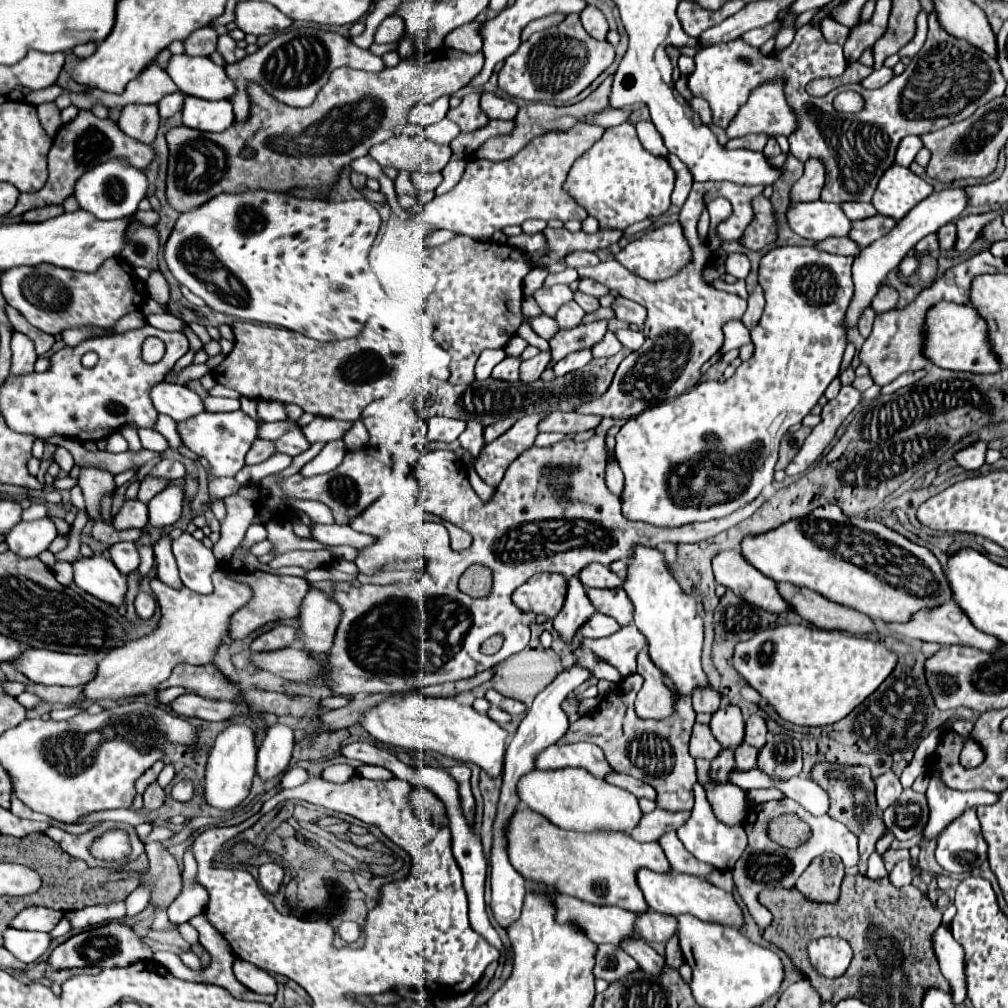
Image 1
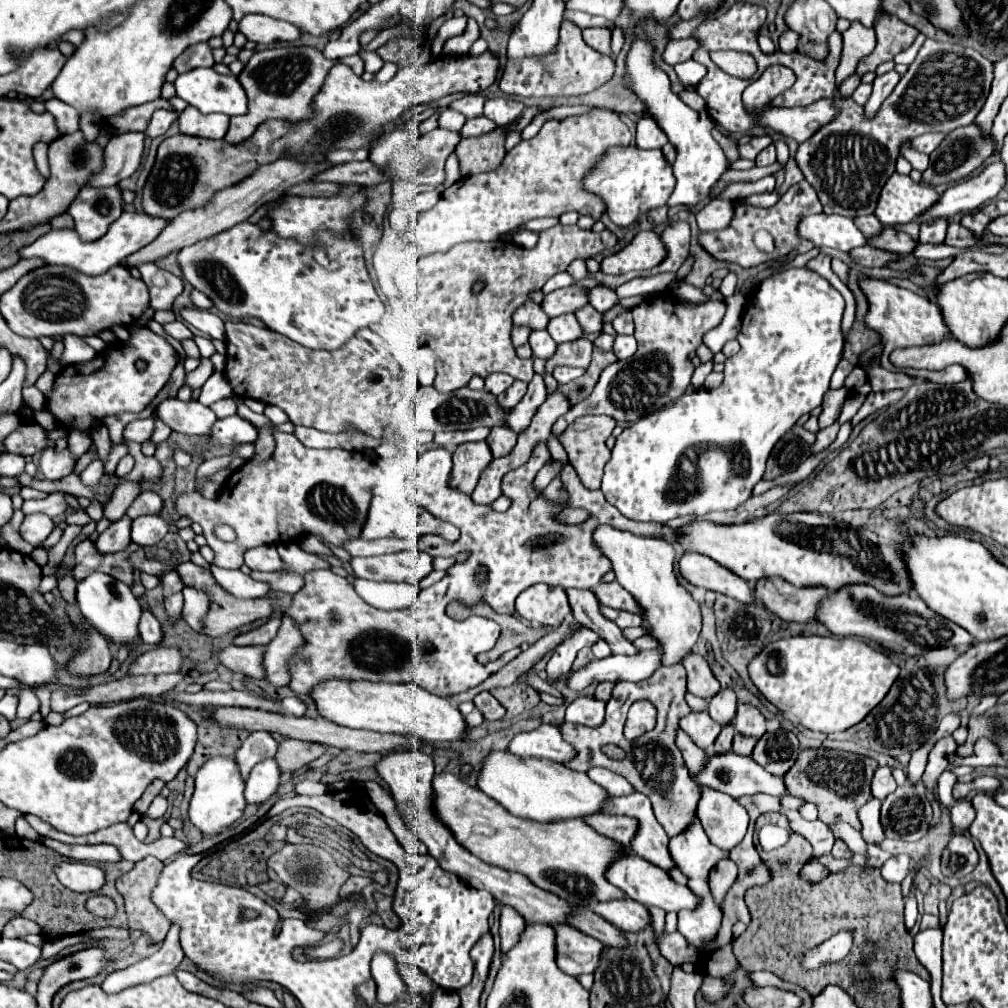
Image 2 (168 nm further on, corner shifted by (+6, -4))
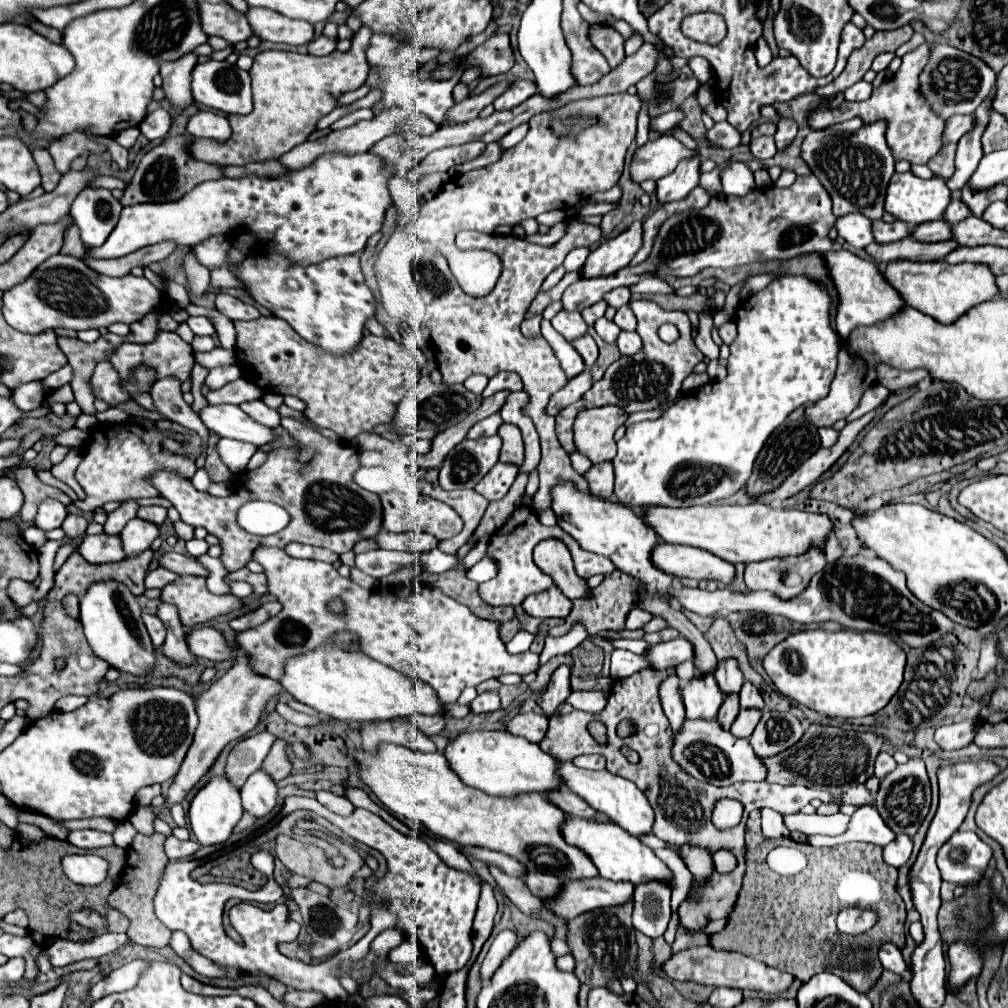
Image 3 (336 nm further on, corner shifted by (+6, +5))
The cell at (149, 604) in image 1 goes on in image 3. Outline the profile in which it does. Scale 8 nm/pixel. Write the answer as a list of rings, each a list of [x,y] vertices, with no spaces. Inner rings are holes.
[[[144,612],[144,614],[142,614],[142,620],[144,620],[146,628],[148,628],[148,634],[150,634],[154,646],[156,646],[156,648],[162,646],[164,638],[166,638],[166,628],[164,628],[164,624],[158,620],[158,616]]]

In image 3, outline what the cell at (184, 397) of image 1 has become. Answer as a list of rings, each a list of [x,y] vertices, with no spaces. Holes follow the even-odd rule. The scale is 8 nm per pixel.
[[[232,404],[206,406],[200,410],[198,416],[204,422],[204,426],[210,432],[216,432],[218,436],[244,440],[254,446],[264,446],[276,438],[270,428],[254,422],[238,406],[232,406]]]

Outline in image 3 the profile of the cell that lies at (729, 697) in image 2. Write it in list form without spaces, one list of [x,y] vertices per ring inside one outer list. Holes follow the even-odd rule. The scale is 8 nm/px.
[[[724,660],[718,664],[714,678],[718,682],[718,688],[722,690],[724,696],[728,694],[738,694],[742,688],[742,672],[736,666],[736,660]]]

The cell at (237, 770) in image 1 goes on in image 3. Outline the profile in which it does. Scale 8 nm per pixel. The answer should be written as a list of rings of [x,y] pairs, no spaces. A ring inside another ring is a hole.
[[[222,774],[222,776],[212,776],[208,780],[208,784],[198,790],[198,794],[194,796],[194,800],[190,804],[188,820],[190,820],[192,832],[196,834],[196,838],[202,846],[222,844],[232,834],[232,828],[238,824],[242,812],[244,812],[244,808],[240,802],[240,790],[228,780],[228,776]]]

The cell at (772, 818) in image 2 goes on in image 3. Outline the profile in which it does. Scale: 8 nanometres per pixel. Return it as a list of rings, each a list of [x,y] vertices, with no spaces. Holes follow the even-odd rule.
[[[754,810],[754,812],[748,816],[748,822],[746,822],[746,864],[748,864],[748,870],[746,870],[746,874],[744,874],[744,886],[742,886],[742,890],[740,890],[740,898],[738,898],[736,910],[734,910],[732,916],[730,916],[730,922],[726,924],[726,928],[724,928],[722,932],[712,934],[712,948],[716,948],[716,950],[734,950],[734,952],[740,952],[740,954],[744,954],[744,956],[748,956],[748,958],[754,958],[754,960],[758,960],[758,962],[764,962],[764,964],[776,968],[776,970],[790,972],[794,978],[798,978],[798,980],[802,980],[802,982],[808,982],[808,980],[810,980],[814,974],[818,974],[818,972],[832,972],[832,974],[836,974],[836,976],[840,976],[846,984],[850,984],[852,988],[856,988],[856,992],[866,994],[866,992],[878,982],[878,978],[882,976],[882,970],[884,970],[882,964],[880,964],[880,960],[878,960],[878,948],[880,948],[880,944],[892,942],[892,944],[896,944],[900,950],[906,946],[906,930],[904,930],[906,910],[904,910],[904,902],[902,902],[902,898],[900,898],[900,894],[898,894],[898,890],[896,890],[898,870],[896,870],[894,866],[884,864],[884,860],[882,860],[882,848],[880,848],[880,846],[874,846],[874,844],[850,842],[850,844],[840,844],[840,846],[832,846],[832,848],[816,848],[816,846],[810,846],[810,844],[800,844],[800,850],[802,850],[802,852],[806,854],[806,858],[808,858],[808,866],[806,866],[800,874],[796,874],[796,876],[782,878],[782,876],[778,876],[776,872],[772,872],[772,870],[768,868],[768,864],[766,864],[766,852],[770,852],[774,846],[780,846],[780,844],[790,844],[790,846],[794,846],[792,842],[766,840],[766,838],[762,838],[762,832],[760,832],[760,810]],[[842,908],[872,908],[872,910],[880,916],[880,920],[876,922],[876,926],[874,926],[872,930],[868,930],[868,932],[864,932],[864,934],[860,934],[860,936],[840,936],[838,930],[834,930],[834,922],[836,922],[836,916],[838,916],[838,912],[840,912]]]

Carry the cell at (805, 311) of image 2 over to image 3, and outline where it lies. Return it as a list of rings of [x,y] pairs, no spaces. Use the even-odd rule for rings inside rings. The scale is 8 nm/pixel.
[[[804,274],[798,276],[782,276],[780,280],[774,280],[772,284],[768,284],[764,290],[760,290],[758,294],[746,298],[744,302],[740,302],[740,306],[736,308],[736,324],[738,324],[738,336],[736,340],[730,344],[730,358],[728,358],[728,376],[720,382],[708,382],[706,386],[702,386],[696,394],[682,394],[678,396],[676,402],[672,402],[668,408],[662,410],[662,416],[656,420],[644,420],[644,422],[636,422],[632,426],[626,428],[626,434],[622,440],[618,440],[618,454],[614,456],[612,464],[614,464],[614,496],[626,504],[626,506],[642,506],[642,508],[652,508],[652,506],[668,506],[668,508],[682,508],[682,506],[700,506],[700,504],[710,504],[722,498],[728,498],[732,494],[736,494],[748,480],[748,476],[752,474],[754,468],[754,460],[760,452],[760,448],[764,446],[764,442],[768,440],[768,436],[788,418],[790,412],[794,412],[798,406],[808,404],[808,402],[818,402],[820,398],[824,398],[828,394],[830,382],[834,378],[834,370],[836,370],[836,356],[840,352],[840,336],[832,326],[832,316],[830,316],[830,308],[832,308],[832,296],[828,292],[828,288],[818,282],[812,280]]]

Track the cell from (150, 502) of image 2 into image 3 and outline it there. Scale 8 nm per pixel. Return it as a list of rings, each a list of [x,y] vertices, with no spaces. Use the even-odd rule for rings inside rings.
[[[142,506],[142,508],[138,508],[138,518],[154,522],[154,524],[160,526],[166,520],[166,508],[162,508],[162,506]]]

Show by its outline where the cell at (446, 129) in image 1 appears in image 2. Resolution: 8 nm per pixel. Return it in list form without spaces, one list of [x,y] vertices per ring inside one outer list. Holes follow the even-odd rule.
[[[450,107],[442,111],[440,121],[438,121],[438,125],[444,125],[444,129],[462,129],[464,123],[466,123],[466,117],[460,111],[454,111]]]

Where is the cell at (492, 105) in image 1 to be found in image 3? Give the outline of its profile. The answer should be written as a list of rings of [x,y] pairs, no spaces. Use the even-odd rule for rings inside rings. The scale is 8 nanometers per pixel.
[[[516,80],[510,84],[510,88],[504,94],[500,94],[500,98],[492,102],[492,106],[496,110],[512,110],[514,106],[528,100],[532,94],[536,94],[536,84],[528,80]]]

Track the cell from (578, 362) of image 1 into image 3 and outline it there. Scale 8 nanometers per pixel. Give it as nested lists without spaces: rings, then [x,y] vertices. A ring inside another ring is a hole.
[[[542,320],[542,336],[548,340],[550,348],[556,350],[556,358],[560,360],[562,370],[568,378],[574,378],[584,370],[584,360],[580,360],[580,354],[570,346],[568,340],[564,340],[548,320]]]

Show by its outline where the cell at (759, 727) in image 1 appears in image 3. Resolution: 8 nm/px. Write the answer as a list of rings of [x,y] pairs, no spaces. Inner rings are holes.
[[[744,682],[742,690],[740,690],[740,708],[764,710],[764,700],[760,696],[760,690],[756,686],[752,686],[750,682]]]

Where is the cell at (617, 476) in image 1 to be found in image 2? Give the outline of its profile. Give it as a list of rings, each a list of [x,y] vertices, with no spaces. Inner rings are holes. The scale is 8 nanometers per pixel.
[[[584,415],[584,417],[578,417],[566,429],[566,433],[560,435],[560,443],[564,445],[564,449],[568,453],[570,465],[576,469],[578,477],[584,481],[584,485],[588,485],[588,489],[600,489],[604,465],[608,463],[608,457],[610,457],[606,439],[612,435],[614,427],[616,427],[616,421],[608,415]]]

